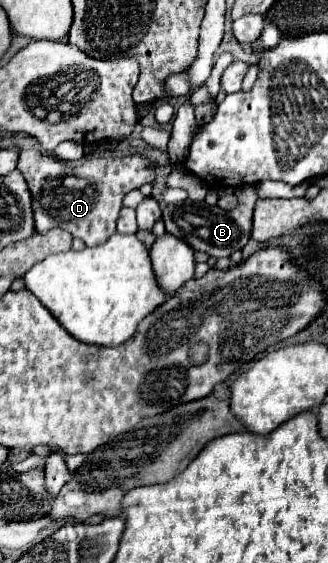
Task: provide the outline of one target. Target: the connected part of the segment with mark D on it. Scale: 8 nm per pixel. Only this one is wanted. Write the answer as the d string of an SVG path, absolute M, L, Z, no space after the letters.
M28 149L20 153L18 171L24 175L32 191L36 231L48 233L50 229L60 227L72 233L72 237L82 239L88 247L100 245L116 233L124 195L144 183L152 183L156 177L154 161L138 153L110 159L88 159L82 165L70 167L70 163L44 155L38 149Z

